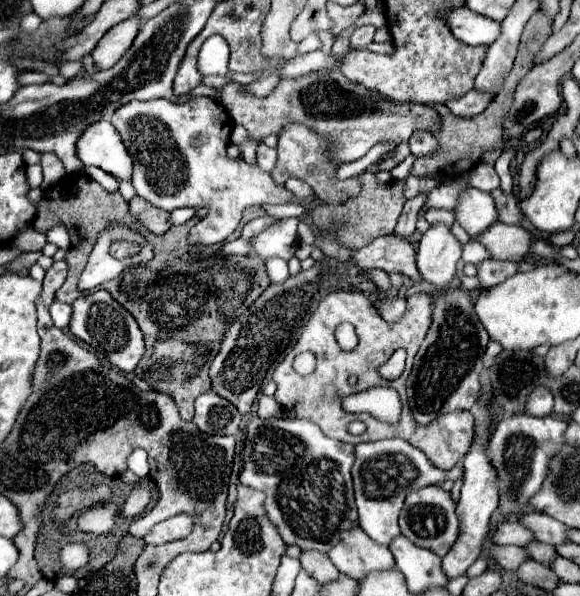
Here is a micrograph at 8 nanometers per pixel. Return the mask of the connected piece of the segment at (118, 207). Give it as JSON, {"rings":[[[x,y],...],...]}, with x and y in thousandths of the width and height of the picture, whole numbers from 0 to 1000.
{"rings":[[[143,289],[116,292],[102,309],[78,319],[71,336],[67,336],[64,352],[67,356],[64,356],[64,366],[57,372],[57,386],[81,393],[98,376],[109,376],[119,386],[122,416],[119,416],[116,433],[112,433],[116,443],[119,443],[116,470],[129,470],[129,473],[136,473],[136,463],[140,463],[140,456],[143,456],[143,450],[150,443],[150,430],[157,423],[157,413],[164,409],[164,399],[171,396],[171,389],[181,383],[178,376],[200,372],[224,381],[247,396],[260,393],[243,379],[240,369],[233,369],[233,362],[222,356],[222,339],[205,322],[178,319],[164,302],[157,302]]]}

